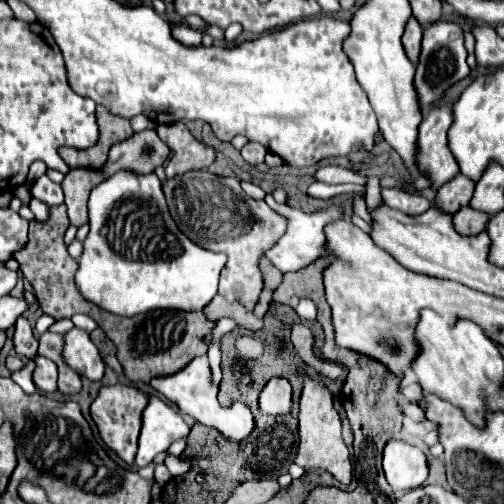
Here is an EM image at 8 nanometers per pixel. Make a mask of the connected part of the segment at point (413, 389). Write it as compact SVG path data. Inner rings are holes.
M403 382L401 392L405 394L405 398L407 398L411 404L417 404L417 400L423 398L423 390L419 388L417 382Z

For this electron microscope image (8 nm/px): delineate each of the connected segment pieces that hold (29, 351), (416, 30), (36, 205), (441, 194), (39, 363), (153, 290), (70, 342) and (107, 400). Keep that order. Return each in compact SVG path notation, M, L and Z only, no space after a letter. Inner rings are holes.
M19 316L17 322L15 322L15 336L13 336L13 342L15 342L15 352L23 358L33 358L37 354L37 340L33 338L33 332L31 332L31 324L25 316Z
M411 16L405 24L405 32L403 32L403 48L407 52L407 58L417 64L419 58L419 48L421 48L421 32L423 28L419 26L419 22Z
M33 198L33 200L29 202L29 208L31 208L31 212L35 214L35 220L39 220L39 222L47 220L47 216L49 216L49 206L47 206L45 202Z
M457 174L453 180L449 180L447 184L443 184L443 188L437 190L435 196L435 208L445 212L445 214L455 214L461 208L465 208L473 196L473 188L475 184L471 184L471 180L465 180L463 174Z
M37 356L35 358L35 372L33 372L33 382L39 390L51 394L57 390L57 364L49 358Z
M119 172L115 176L109 176L91 190L89 234L83 242L83 256L79 260L75 282L81 294L93 304L117 316L135 316L151 310L197 312L203 310L217 294L219 272L225 266L225 262L225 254L205 250L193 244L183 232L179 232L177 224L173 222L167 210L161 192L161 182L155 174L135 176L131 172Z
M71 328L63 336L63 352L61 352L65 364L75 370L79 376L85 376L87 380L101 380L105 372L105 362L97 350L97 346L91 342L89 334L81 328Z
M103 386L91 404L91 418L99 428L101 440L129 466L135 466L137 436L141 428L141 412L147 406L147 394L135 386Z

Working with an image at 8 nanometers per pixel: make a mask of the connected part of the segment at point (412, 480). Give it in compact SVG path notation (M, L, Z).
M389 440L383 448L383 472L393 490L413 490L429 474L427 458L417 446L403 440Z

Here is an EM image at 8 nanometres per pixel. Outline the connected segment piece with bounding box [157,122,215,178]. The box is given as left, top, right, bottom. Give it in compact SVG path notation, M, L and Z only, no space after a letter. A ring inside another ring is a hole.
M183 122L161 124L157 126L157 134L173 152L165 166L167 178L173 178L177 174L185 174L191 170L201 170L209 166L215 158L213 148L197 142Z

